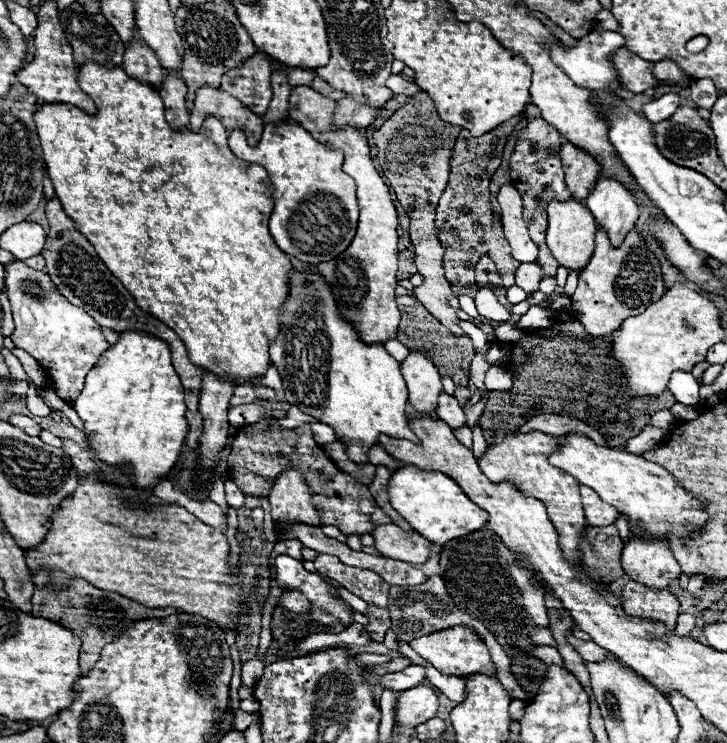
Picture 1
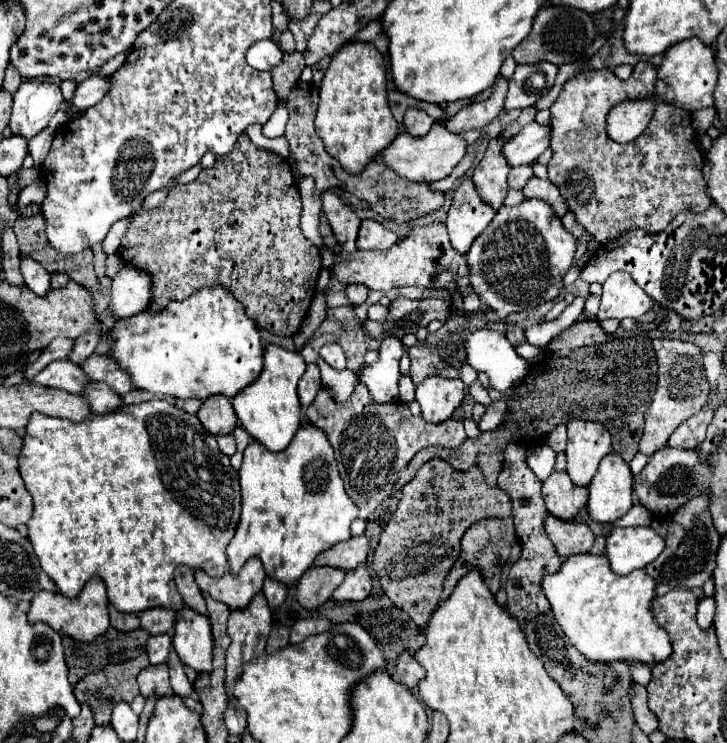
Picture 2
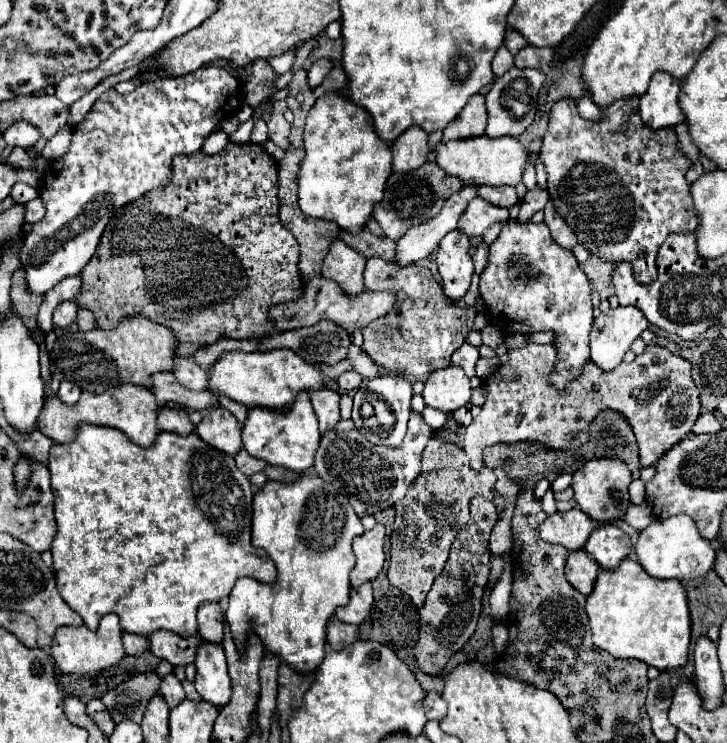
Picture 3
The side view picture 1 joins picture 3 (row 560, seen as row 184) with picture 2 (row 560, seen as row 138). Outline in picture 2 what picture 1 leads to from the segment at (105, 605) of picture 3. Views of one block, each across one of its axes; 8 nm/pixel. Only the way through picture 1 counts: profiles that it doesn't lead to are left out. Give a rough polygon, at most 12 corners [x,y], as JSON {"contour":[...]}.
{"contour":[[168,400],[32,414],[28,538],[58,590],[182,610],[226,574],[230,458]]}

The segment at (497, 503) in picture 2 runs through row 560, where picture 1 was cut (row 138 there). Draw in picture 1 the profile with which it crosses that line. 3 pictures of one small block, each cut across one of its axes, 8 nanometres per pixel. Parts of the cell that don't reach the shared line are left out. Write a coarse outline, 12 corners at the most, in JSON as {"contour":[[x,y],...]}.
{"contour":[[424,92],[374,132],[376,160],[408,210],[414,296],[452,334],[434,212],[460,126]]}

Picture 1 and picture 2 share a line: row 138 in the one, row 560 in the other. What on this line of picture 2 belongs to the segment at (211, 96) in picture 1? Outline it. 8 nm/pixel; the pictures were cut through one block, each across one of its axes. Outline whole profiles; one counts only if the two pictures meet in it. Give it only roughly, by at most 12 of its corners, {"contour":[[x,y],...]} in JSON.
{"contour":[[250,558],[238,576],[210,578],[196,570],[202,592],[230,610],[246,608],[266,574]]}

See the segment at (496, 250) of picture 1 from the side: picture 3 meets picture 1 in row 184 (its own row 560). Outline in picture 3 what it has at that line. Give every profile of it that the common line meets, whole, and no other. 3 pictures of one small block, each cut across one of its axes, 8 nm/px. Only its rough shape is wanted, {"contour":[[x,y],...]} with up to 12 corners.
{"contour":[[474,496],[420,608],[414,662],[438,676],[476,630],[494,502]]}

